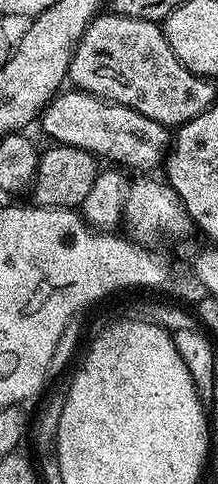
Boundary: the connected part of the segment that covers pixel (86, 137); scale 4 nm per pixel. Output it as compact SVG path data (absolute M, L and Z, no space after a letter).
M76 88L58 92L54 98L50 99L39 114L39 122L40 120L42 132L47 137L53 138L49 140L54 143L90 150L97 155L98 159L105 161L106 158L109 161L106 163L116 164L118 167L128 168L130 171L149 170L152 166L160 167L167 153L166 127L160 126L155 120L151 120L131 108L120 106L117 102L108 102L105 98L99 98L95 94L86 94L85 91Z

